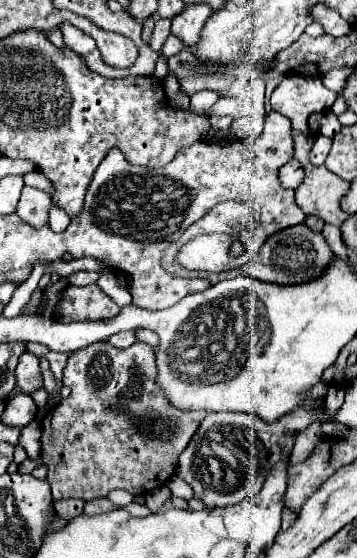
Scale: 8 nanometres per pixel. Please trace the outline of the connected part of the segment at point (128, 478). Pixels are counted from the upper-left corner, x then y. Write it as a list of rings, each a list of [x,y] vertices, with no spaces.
[[[95,344],[91,348],[83,348],[83,350],[77,350],[71,360],[67,362],[65,366],[65,374],[63,374],[63,384],[71,388],[71,394],[61,400],[57,406],[53,406],[49,410],[49,414],[41,420],[41,428],[43,428],[43,434],[41,434],[41,452],[39,452],[39,458],[37,460],[31,460],[27,458],[25,462],[19,464],[19,470],[21,474],[31,474],[37,466],[45,464],[47,466],[47,482],[51,484],[51,492],[53,492],[53,500],[61,500],[61,498],[79,498],[83,502],[91,502],[91,500],[97,500],[97,498],[105,498],[111,490],[127,490],[129,494],[137,496],[137,494],[145,494],[145,492],[151,492],[153,488],[159,488],[165,484],[165,480],[175,472],[177,468],[177,458],[179,454],[185,450],[185,446],[189,444],[191,436],[197,432],[201,420],[205,418],[205,412],[181,412],[177,408],[173,408],[169,402],[163,400],[163,396],[159,394],[159,390],[155,388],[155,376],[157,376],[157,368],[155,368],[155,350],[149,346],[149,344],[135,344],[131,346],[131,350],[119,350],[119,348],[113,348],[113,346],[107,346],[107,344]]]

